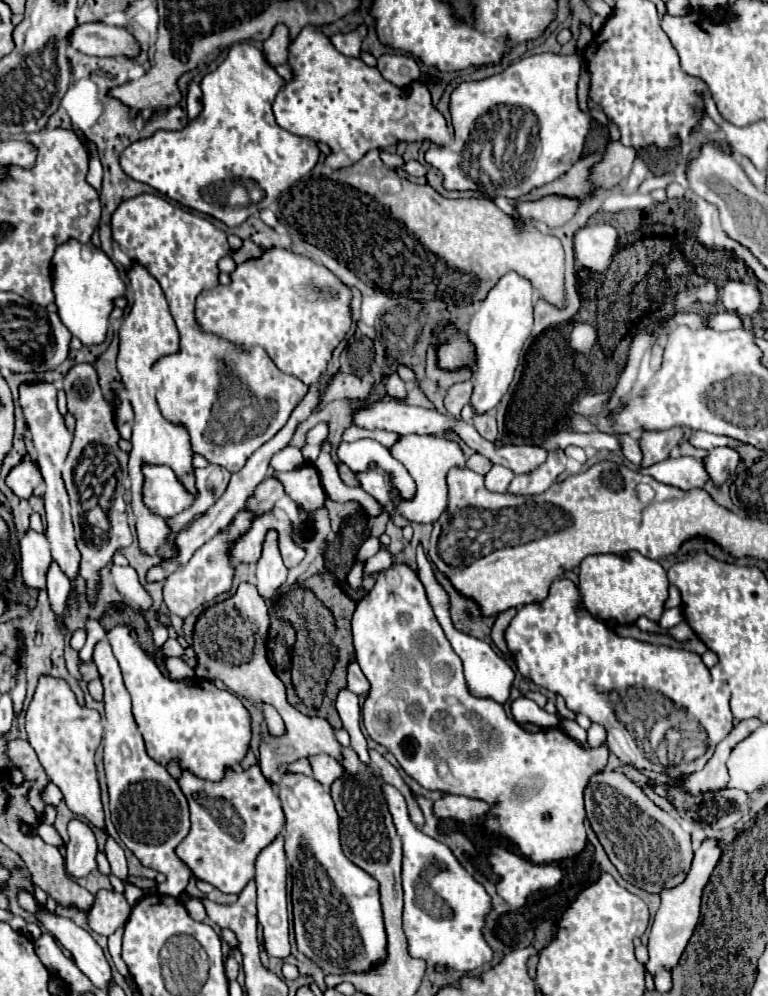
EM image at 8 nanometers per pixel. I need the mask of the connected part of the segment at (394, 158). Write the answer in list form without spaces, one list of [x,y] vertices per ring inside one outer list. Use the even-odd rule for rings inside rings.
[[[380,152],[380,158],[382,158],[382,162],[388,166],[388,168],[392,168],[392,170],[402,170],[402,166],[404,166],[404,160],[402,160],[402,156],[398,156],[398,154],[392,154],[392,152]]]

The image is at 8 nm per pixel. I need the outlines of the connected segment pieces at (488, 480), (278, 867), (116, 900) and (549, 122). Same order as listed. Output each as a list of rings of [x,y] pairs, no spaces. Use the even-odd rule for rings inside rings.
[[[494,464],[490,468],[490,472],[484,476],[484,486],[490,490],[490,492],[504,492],[508,488],[508,482],[514,478],[514,474],[504,468],[504,466],[498,466]]]
[[[278,836],[270,846],[260,852],[256,860],[256,888],[258,888],[258,922],[264,930],[264,950],[268,956],[286,958],[290,954],[288,942],[288,908],[286,908],[286,854],[284,854],[284,838]]]
[[[98,890],[94,894],[94,904],[86,912],[88,926],[104,936],[110,936],[118,926],[122,926],[128,918],[130,904],[124,894],[114,890]]]
[[[578,52],[574,54],[568,54],[568,56],[562,56],[562,54],[536,54],[536,56],[528,56],[528,58],[522,58],[520,62],[508,66],[504,72],[496,74],[496,76],[490,76],[486,80],[480,80],[480,82],[462,82],[454,92],[452,92],[452,102],[450,102],[450,112],[452,112],[452,124],[454,124],[454,142],[448,144],[448,146],[442,146],[442,148],[436,148],[432,146],[428,152],[426,152],[426,162],[434,168],[438,168],[438,172],[444,176],[444,188],[446,190],[478,190],[482,194],[498,194],[498,196],[506,196],[506,198],[520,198],[522,194],[526,194],[528,190],[536,188],[536,186],[542,186],[544,182],[552,182],[556,180],[560,174],[564,174],[576,160],[578,156],[582,154],[582,148],[584,148],[584,140],[586,140],[586,134],[590,130],[590,118],[578,108],[578,100],[576,100],[576,86],[578,86],[578,78],[580,78],[580,56]],[[482,154],[486,154],[488,158],[492,158],[494,162],[494,168],[498,170],[500,174],[500,180],[490,180],[488,184],[482,182]]]

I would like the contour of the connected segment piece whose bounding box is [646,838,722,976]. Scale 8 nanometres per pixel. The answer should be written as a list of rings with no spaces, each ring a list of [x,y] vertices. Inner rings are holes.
[[[704,838],[702,844],[698,846],[698,850],[694,852],[694,862],[692,862],[692,868],[688,872],[688,878],[680,886],[672,888],[672,890],[664,890],[660,894],[662,904],[654,916],[654,922],[650,928],[650,940],[648,940],[650,960],[646,962],[646,970],[652,976],[656,976],[660,970],[670,972],[678,964],[678,960],[680,960],[680,956],[682,956],[682,952],[684,952],[684,948],[686,948],[686,944],[688,944],[688,940],[690,940],[690,936],[698,924],[702,890],[708,884],[712,870],[716,868],[720,854],[722,854],[722,842],[716,838]]]

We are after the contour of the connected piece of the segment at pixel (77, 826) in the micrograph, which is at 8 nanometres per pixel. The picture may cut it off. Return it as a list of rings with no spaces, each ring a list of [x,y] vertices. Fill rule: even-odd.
[[[72,818],[68,824],[68,844],[66,844],[66,870],[68,874],[82,878],[96,870],[96,838],[88,824]]]

